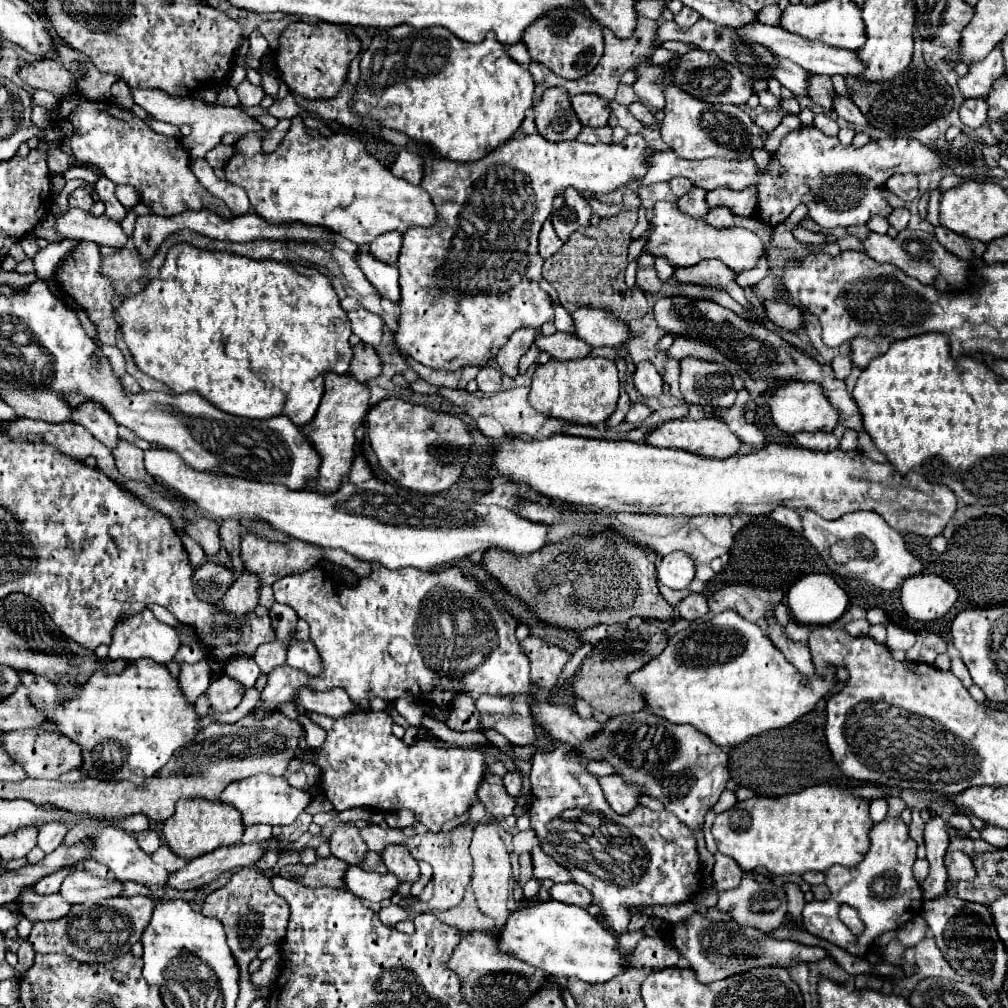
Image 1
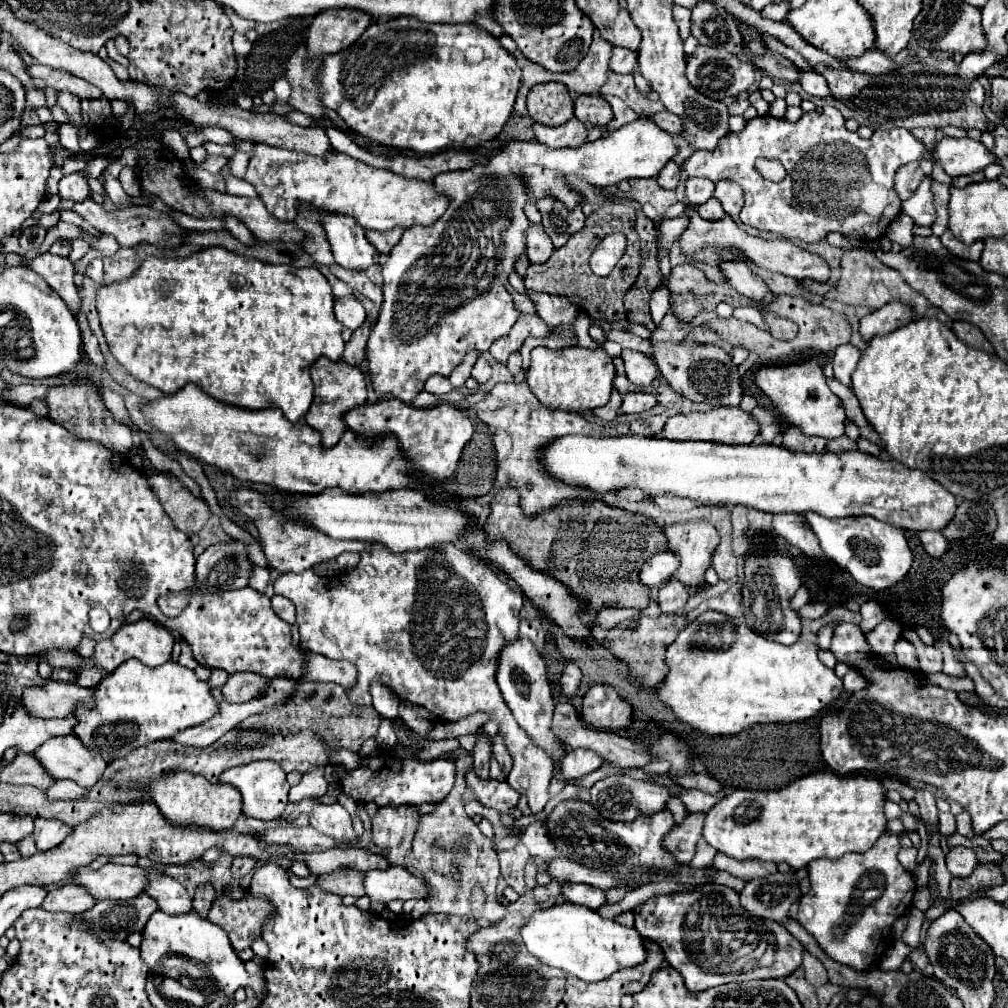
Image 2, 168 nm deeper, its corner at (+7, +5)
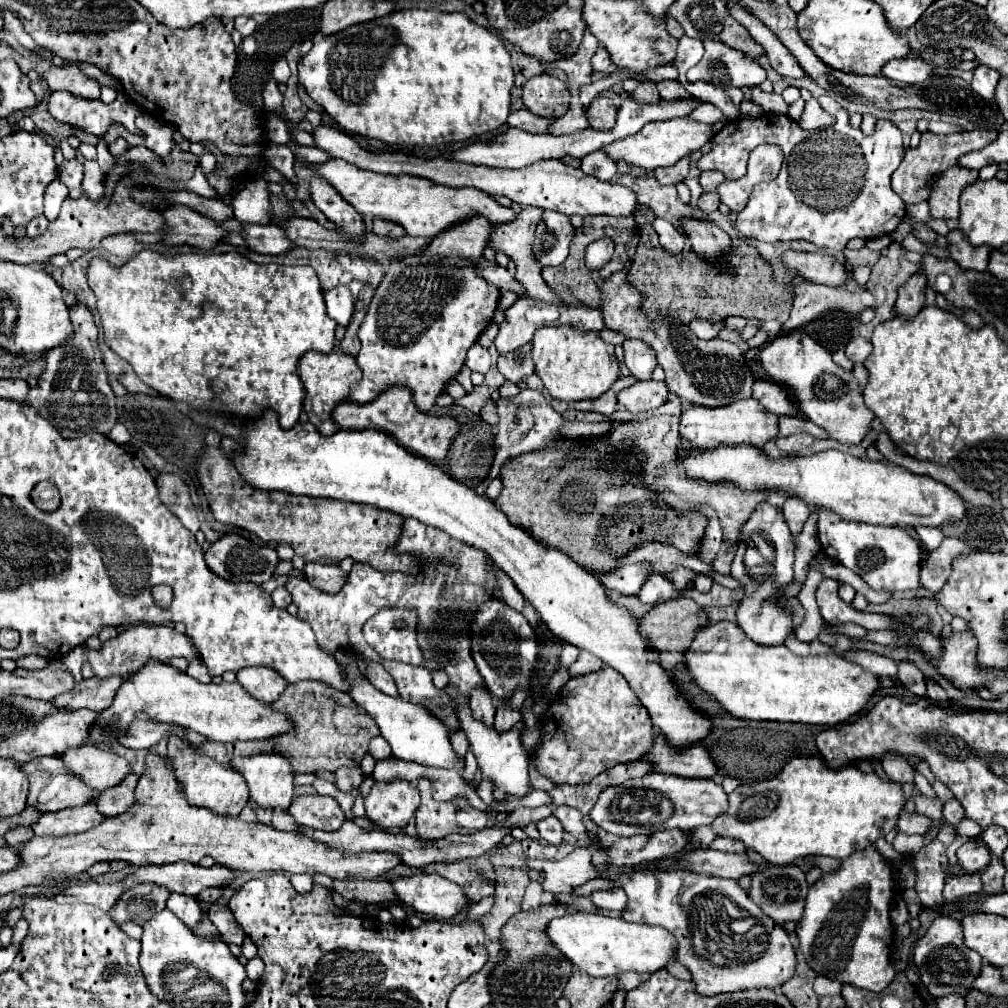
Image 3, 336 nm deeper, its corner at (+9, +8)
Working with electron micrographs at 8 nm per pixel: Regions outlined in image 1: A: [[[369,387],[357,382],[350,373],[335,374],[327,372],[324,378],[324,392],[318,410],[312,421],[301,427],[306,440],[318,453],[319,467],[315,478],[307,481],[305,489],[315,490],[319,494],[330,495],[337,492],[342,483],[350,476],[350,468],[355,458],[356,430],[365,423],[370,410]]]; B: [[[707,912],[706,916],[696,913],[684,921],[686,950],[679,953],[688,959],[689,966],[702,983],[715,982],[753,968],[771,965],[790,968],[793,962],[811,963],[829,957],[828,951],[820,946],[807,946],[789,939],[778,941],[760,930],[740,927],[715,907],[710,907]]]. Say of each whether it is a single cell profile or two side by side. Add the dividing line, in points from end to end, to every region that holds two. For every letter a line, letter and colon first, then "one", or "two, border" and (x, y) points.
A: one
B: one

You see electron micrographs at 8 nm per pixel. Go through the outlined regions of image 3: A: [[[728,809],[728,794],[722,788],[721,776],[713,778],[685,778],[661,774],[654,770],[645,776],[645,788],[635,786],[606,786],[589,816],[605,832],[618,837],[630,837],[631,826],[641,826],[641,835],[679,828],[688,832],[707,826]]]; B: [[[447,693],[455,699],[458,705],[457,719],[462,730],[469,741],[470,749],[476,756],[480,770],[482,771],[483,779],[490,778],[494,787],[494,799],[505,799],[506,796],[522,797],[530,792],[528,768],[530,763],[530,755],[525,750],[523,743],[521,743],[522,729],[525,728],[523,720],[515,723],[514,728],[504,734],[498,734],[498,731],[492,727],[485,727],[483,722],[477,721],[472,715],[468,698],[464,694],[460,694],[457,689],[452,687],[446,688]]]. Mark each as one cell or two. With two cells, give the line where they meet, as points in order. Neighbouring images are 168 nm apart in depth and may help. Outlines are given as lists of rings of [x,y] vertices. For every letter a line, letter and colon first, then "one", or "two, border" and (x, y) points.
A: one
B: one

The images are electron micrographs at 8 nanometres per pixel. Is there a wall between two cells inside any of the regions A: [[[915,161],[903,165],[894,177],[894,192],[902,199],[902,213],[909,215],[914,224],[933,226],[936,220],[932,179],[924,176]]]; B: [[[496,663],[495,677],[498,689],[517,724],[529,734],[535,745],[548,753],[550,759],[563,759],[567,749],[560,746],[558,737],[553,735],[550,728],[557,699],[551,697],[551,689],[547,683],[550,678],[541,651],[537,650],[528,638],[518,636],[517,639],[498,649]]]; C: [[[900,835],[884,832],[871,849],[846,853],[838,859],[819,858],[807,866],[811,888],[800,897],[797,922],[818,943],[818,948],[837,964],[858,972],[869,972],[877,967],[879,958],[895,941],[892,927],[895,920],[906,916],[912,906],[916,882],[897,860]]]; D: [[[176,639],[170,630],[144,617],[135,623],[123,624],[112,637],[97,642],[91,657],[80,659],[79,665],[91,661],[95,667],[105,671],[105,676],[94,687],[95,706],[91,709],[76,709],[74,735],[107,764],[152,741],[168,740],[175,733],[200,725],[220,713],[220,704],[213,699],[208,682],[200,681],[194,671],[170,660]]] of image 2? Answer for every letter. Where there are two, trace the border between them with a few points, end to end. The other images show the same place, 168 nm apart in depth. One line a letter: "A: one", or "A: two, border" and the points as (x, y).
A: two, border (924, 176), (912, 194), (902, 201)
B: one
C: one
D: two, border (170, 660), (152, 667), (142, 664), (132, 657), (124, 660), (110, 673), (105, 675)

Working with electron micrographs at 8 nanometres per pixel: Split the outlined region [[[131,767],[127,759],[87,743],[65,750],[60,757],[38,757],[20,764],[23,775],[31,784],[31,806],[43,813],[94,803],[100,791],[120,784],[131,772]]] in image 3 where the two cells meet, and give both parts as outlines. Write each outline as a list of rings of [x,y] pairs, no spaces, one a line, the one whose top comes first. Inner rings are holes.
[[[84,743],[60,754],[64,766],[91,789],[103,791],[128,776],[131,763],[108,750]]]
[[[38,757],[34,761],[20,764],[20,769],[23,775],[26,776],[28,784],[31,784],[31,806],[36,807],[43,813],[87,805],[88,803],[94,803],[98,799],[100,791],[91,789],[86,783],[75,777],[64,766],[61,757]]]

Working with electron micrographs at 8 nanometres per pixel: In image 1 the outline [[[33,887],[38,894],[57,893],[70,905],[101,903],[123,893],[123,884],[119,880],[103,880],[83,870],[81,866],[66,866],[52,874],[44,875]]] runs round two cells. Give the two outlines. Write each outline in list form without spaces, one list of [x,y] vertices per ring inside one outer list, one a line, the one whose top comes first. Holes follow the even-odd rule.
[[[66,866],[65,868],[61,868],[52,874],[47,874],[42,877],[42,879],[36,882],[34,885],[34,889],[38,892],[38,894],[54,894],[58,893],[59,889],[61,888],[61,882],[64,881],[68,875],[72,874],[77,870],[77,867],[73,866]]]
[[[78,866],[77,870],[64,878],[57,894],[74,905],[101,903],[105,899],[120,896],[122,890],[123,884],[119,880],[103,880]]]

